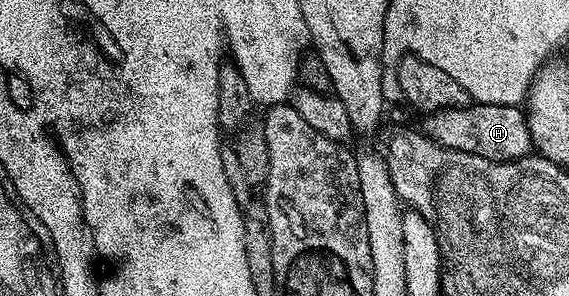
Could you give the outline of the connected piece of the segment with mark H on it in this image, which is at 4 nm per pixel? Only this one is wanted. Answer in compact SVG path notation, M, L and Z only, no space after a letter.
M471 103L464 108L442 108L425 117L424 131L440 146L471 152L492 162L508 162L531 155L527 113L516 104Z

